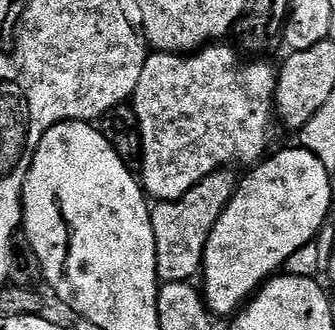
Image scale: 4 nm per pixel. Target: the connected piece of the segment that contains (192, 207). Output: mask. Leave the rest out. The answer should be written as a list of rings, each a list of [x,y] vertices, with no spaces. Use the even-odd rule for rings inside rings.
[[[223,168],[209,174],[182,198],[177,198],[175,202],[158,202],[151,209],[152,232],[156,236],[158,277],[163,283],[190,282],[197,274],[199,277],[210,233],[236,193],[236,181],[234,182],[232,171],[233,169]]]

